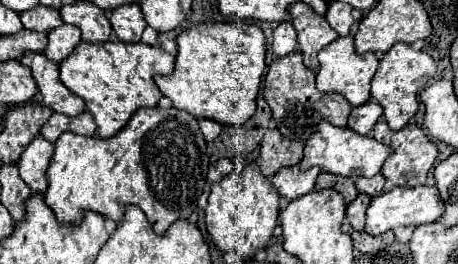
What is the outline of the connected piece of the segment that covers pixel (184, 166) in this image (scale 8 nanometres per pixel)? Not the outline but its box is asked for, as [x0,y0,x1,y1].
[44,107,210,233]

